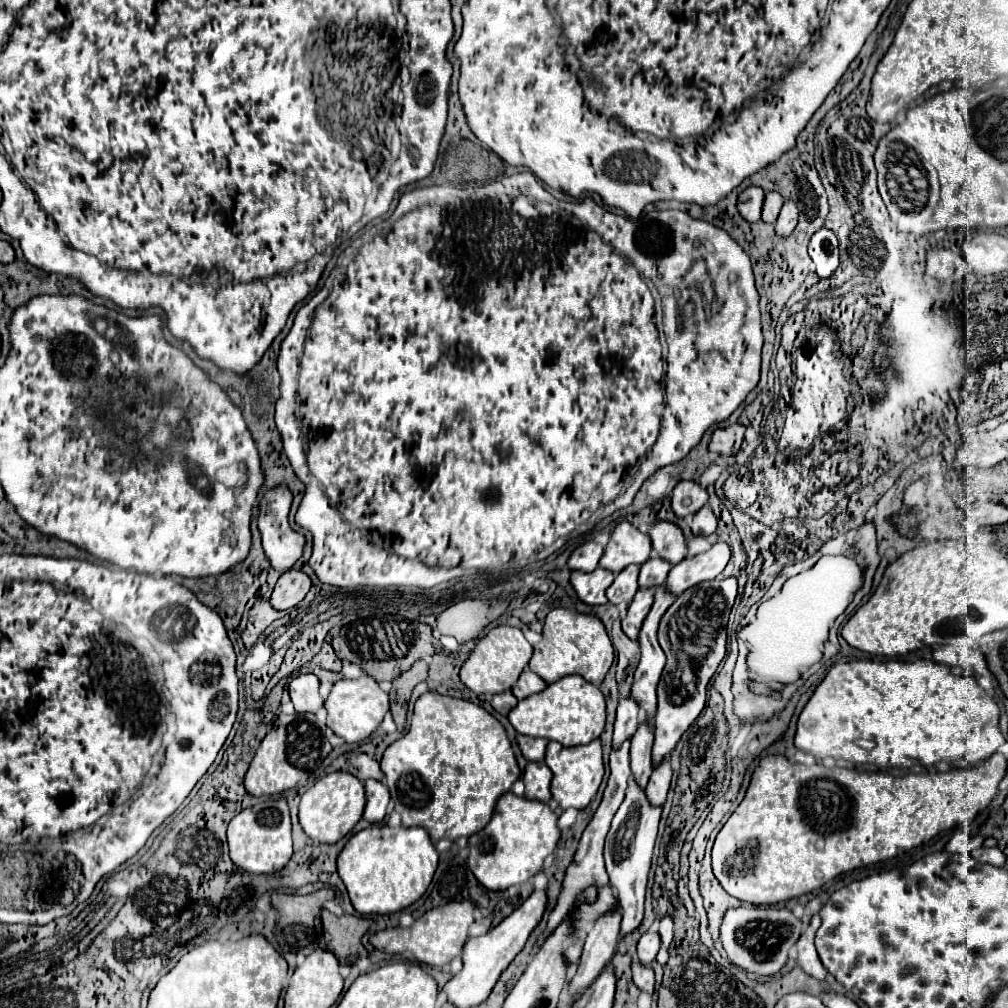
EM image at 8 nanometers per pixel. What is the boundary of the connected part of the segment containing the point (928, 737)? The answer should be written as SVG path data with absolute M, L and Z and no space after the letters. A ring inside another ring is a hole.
M847 661L847 663L835 663L825 679L819 683L819 687L815 689L815 693L811 695L811 699L807 701L807 705L803 707L799 721L797 721L797 735L795 735L795 747L807 753L817 755L817 759L825 759L825 757L833 757L833 759L845 759L851 763L871 763L877 767L895 767L895 765L905 765L911 767L915 763L919 765L932 767L935 763L946 761L953 763L960 759L964 759L968 765L976 765L985 761L987 757L991 757L1001 745L1005 743L1001 731L999 731L999 707L997 703L977 685L977 681L969 675L953 675L949 667L945 665L935 665L935 661L915 661L915 663L901 663L901 661L885 661L885 663L877 663L877 661Z

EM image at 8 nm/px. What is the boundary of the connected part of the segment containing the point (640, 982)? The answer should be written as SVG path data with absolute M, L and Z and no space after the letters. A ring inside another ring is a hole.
M633 957L631 971L633 971L633 981L635 981L635 985L637 985L639 989L647 991L647 993L653 993L655 977L653 977L651 965L639 965L639 961L635 961L635 957Z

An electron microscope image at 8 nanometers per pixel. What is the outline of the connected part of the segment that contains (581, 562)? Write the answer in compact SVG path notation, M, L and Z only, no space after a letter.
M595 541L583 543L581 547L577 547L571 553L571 557L567 561L569 569L575 569L575 571L593 571L593 569L597 569L599 567L599 557L603 557L603 549L605 547L595 543Z

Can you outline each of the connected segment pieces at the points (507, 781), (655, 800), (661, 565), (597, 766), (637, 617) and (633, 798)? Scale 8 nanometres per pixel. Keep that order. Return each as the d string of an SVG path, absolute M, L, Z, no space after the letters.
M423 693L413 711L409 731L391 743L381 759L381 771L385 773L387 787L391 791L393 809L401 815L405 827L423 827L431 835L431 841L439 839L455 841L459 837L471 837L481 831L491 815L495 801L511 789L511 785L521 777L515 753L507 739L503 725L479 705L471 701L439 695L439 693Z
M665 759L661 767L653 769L653 775L647 785L647 797L651 797L651 805L661 805L661 807L665 805L669 783L671 783L671 765Z
M649 559L647 563L641 565L639 587L653 587L655 589L655 585L665 585L669 571L671 571L671 563L663 561L663 559Z
M601 739L591 741L589 745L581 747L563 747L557 741L549 741L547 745L547 755L545 763L553 771L553 781L551 781L551 795L553 799L563 807L575 807L575 809L585 809L589 801L595 797L601 781L603 781L603 749L601 749Z
M639 589L633 603L629 605L627 609L627 615L625 619L621 621L623 625L623 631L629 639L637 641L639 639L639 625L643 625L647 613L651 611L651 603L653 603L653 597L655 597L655 591L653 589Z
M631 777L625 801L619 807L619 811L615 813L611 829L607 833L607 841L605 841L607 873L609 873L613 889L617 891L619 905L623 911L621 939L627 937L627 933L633 933L643 921L645 891L647 891L647 879L649 879L649 869L651 869L651 859L653 859L653 847L655 847L655 839L657 839L659 817L661 817L661 809L649 805L645 793L635 785L635 781Z

